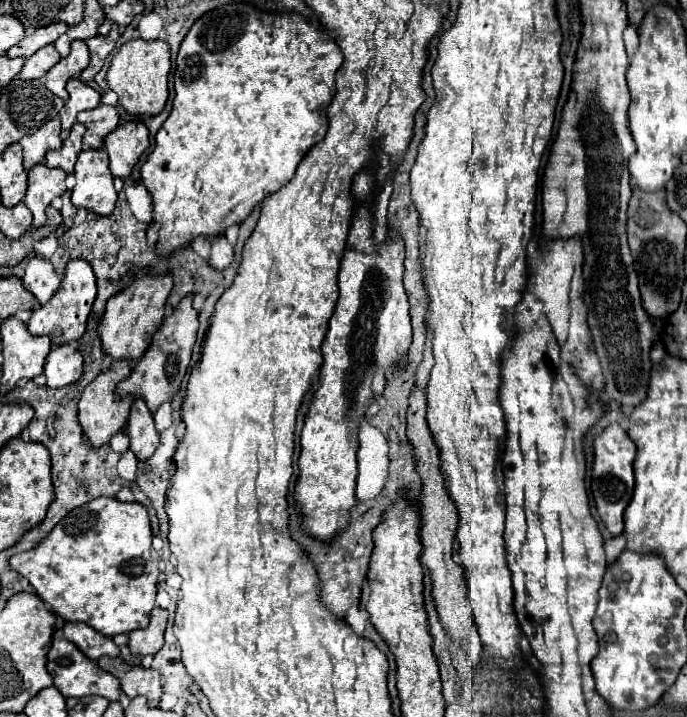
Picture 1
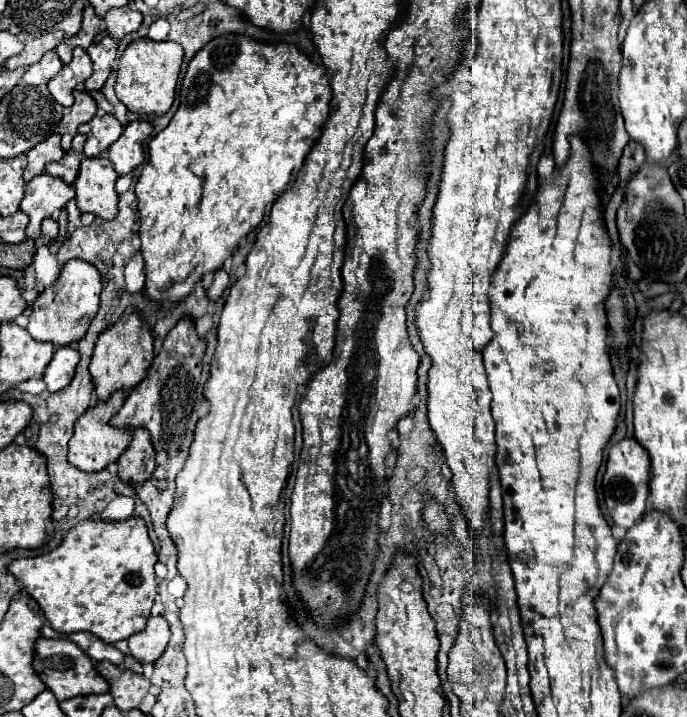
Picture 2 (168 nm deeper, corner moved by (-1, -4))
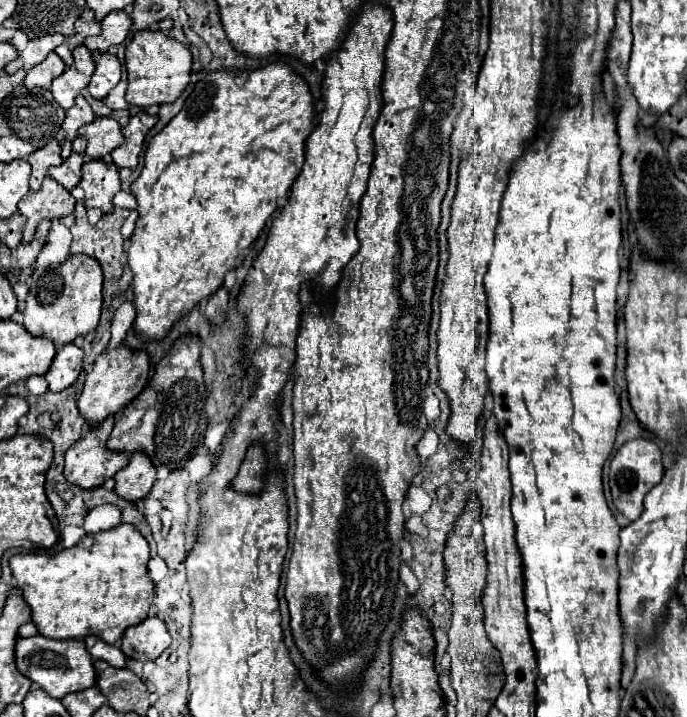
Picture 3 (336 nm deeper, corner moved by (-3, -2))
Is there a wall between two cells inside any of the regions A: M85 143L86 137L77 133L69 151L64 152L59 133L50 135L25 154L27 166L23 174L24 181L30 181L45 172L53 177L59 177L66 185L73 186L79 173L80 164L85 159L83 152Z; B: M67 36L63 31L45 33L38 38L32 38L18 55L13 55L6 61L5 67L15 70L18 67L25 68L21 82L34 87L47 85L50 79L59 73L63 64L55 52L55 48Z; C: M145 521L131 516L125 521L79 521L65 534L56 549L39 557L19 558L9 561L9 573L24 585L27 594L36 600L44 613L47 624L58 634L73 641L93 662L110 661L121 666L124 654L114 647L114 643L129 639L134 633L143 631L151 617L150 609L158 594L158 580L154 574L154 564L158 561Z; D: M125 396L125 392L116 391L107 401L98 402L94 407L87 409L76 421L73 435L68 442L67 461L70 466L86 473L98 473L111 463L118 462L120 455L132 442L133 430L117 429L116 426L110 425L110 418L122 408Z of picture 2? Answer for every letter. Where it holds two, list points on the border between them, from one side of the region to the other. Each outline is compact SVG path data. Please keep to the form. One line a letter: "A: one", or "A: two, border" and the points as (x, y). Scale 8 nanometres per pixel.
A: two, border (64, 152), (58, 160), (49, 162), (44, 167), (45, 171)
B: two, border (54, 50), (49, 50), (39, 60), (25, 68)
C: two, border (65, 636), (70, 632), (86, 630), (113, 644)
D: one

